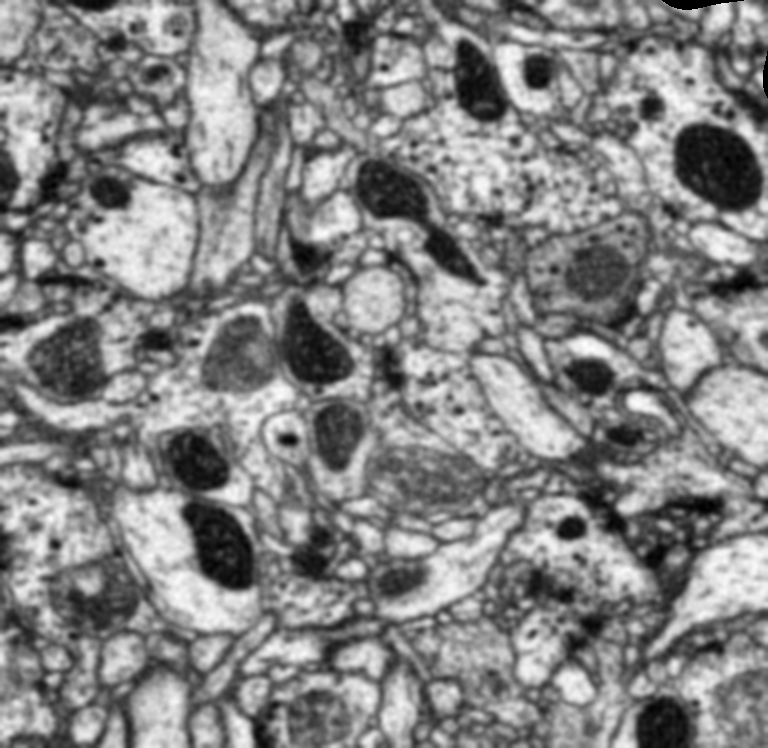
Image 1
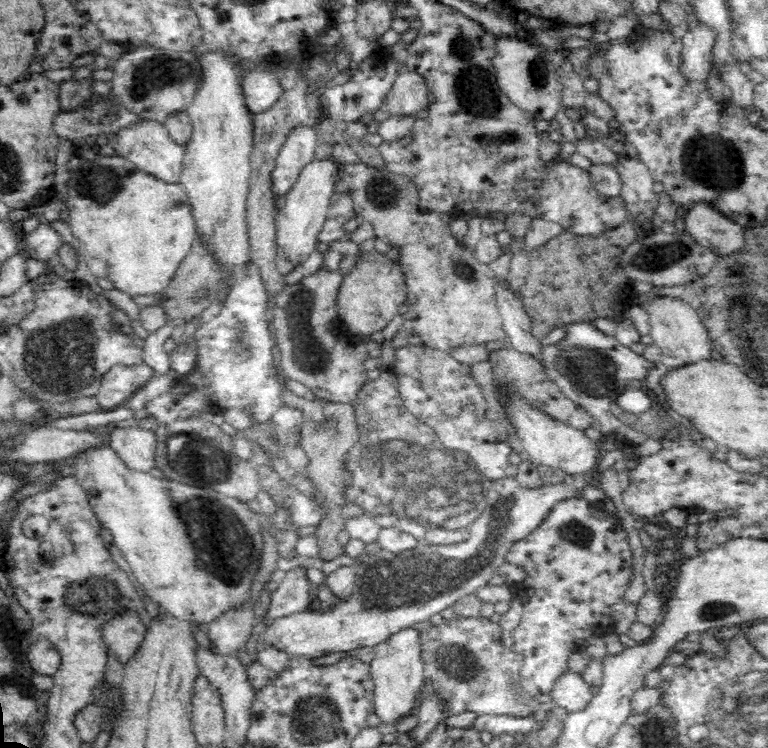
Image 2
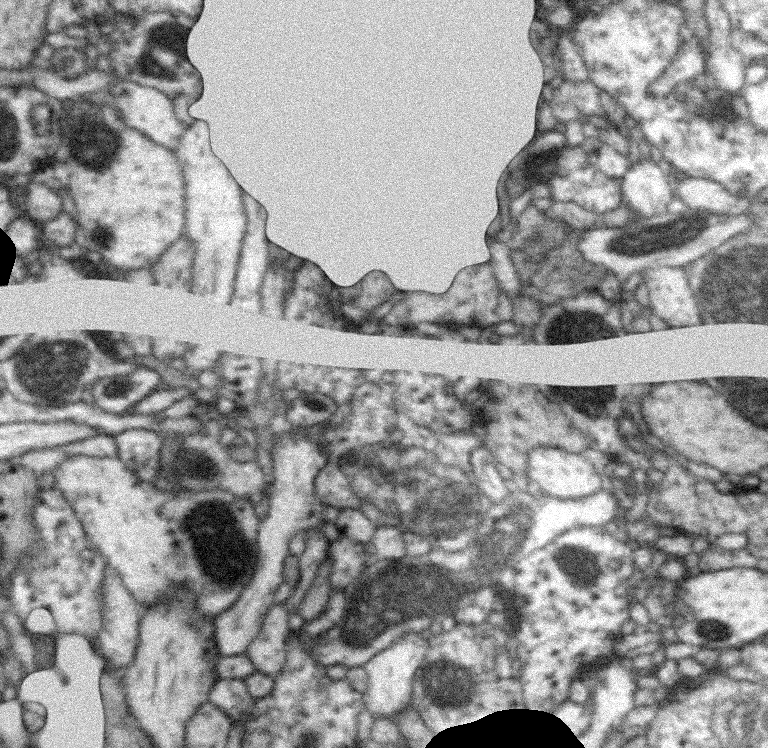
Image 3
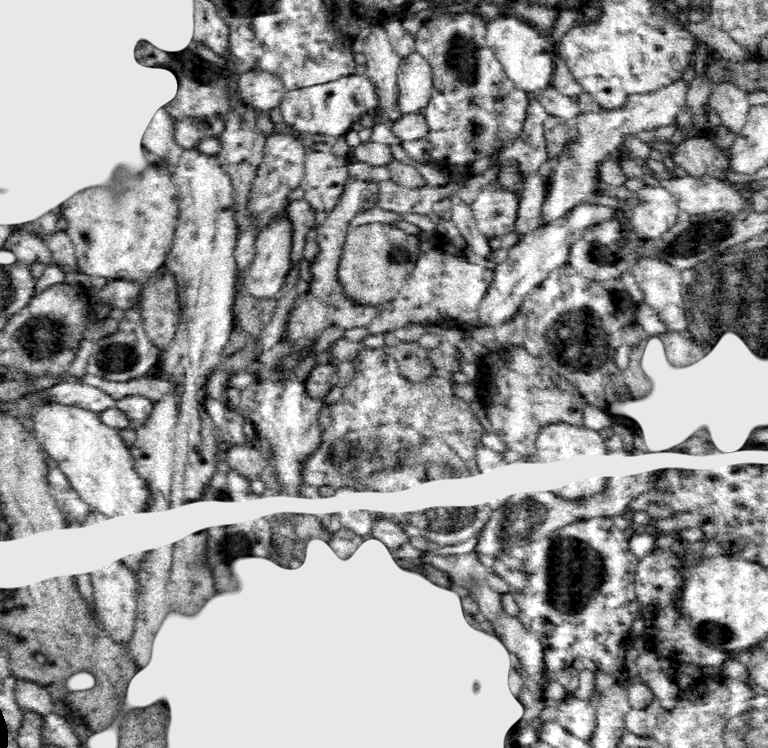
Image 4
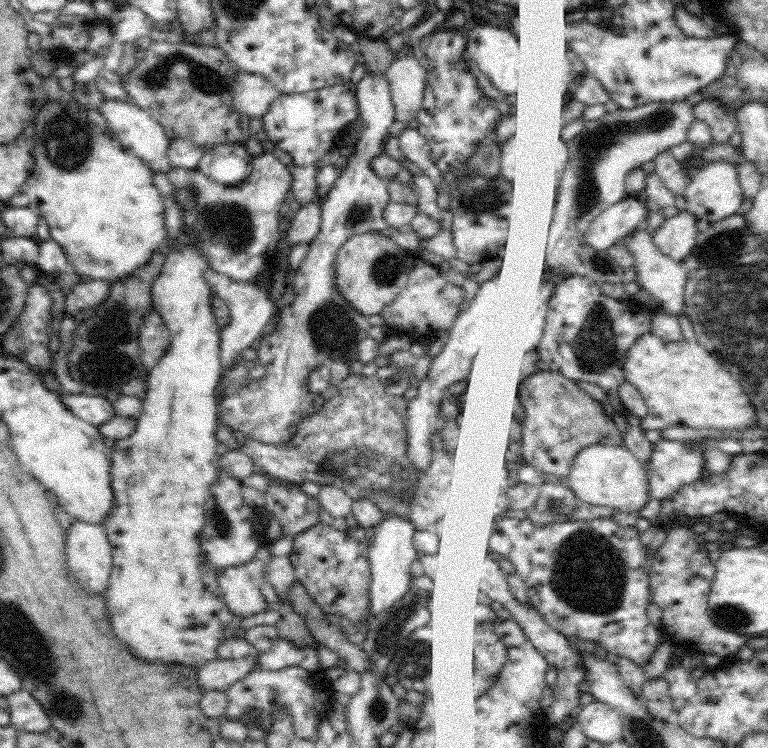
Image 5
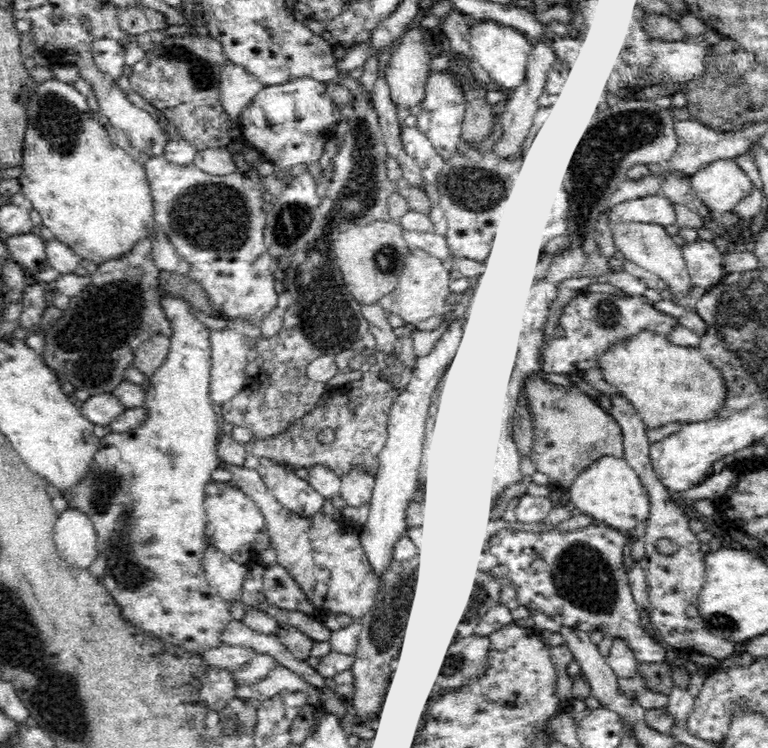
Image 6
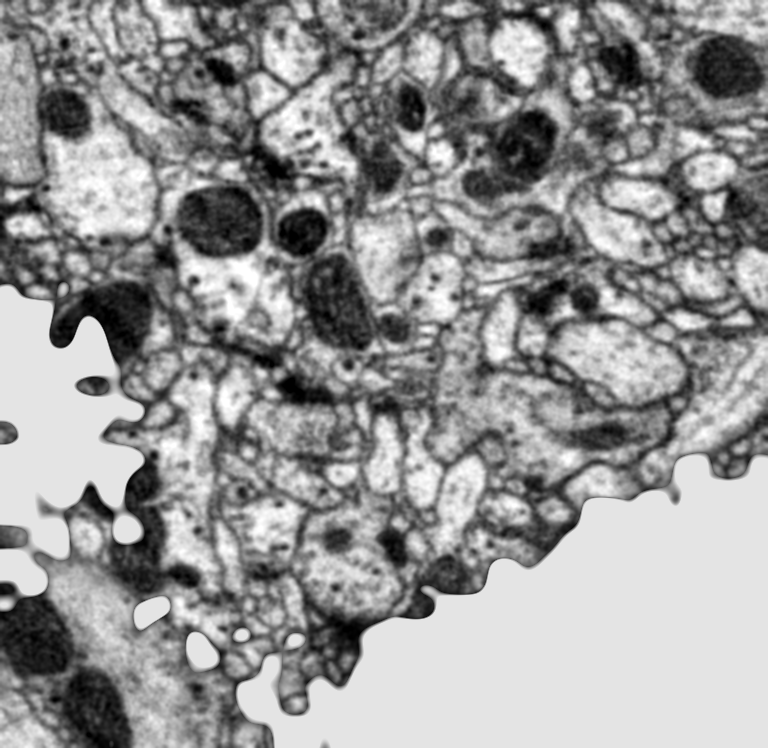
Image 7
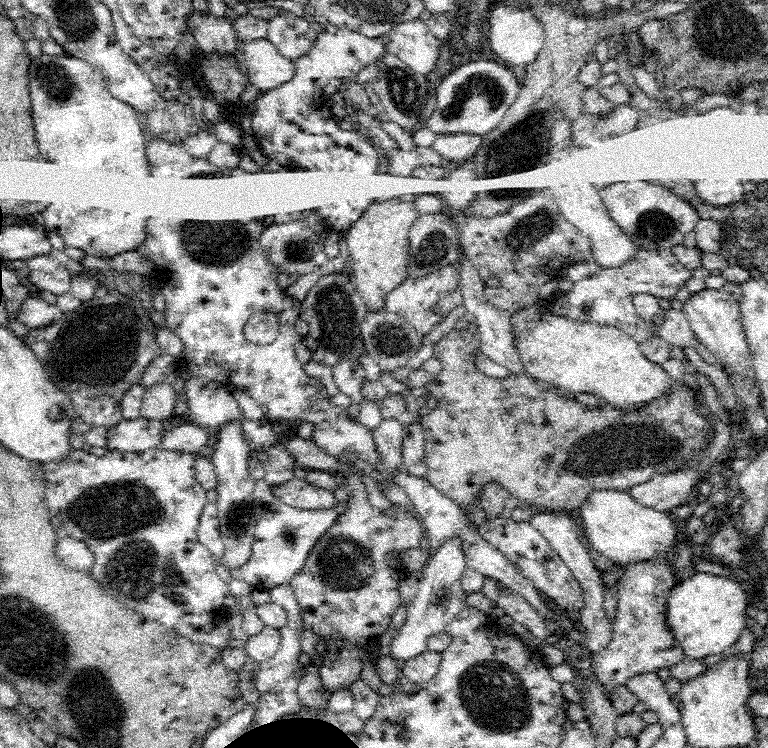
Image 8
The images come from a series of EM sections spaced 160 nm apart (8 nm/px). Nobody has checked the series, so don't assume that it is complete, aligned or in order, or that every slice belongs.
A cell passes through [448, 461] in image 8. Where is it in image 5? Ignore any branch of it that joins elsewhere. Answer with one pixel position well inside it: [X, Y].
[562, 419]

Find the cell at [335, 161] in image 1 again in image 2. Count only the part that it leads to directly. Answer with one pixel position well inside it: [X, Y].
[297, 226]

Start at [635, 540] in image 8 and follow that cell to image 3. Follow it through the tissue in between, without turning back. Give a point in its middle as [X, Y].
[565, 475]

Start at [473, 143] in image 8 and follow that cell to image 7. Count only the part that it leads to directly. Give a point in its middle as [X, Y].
[442, 157]

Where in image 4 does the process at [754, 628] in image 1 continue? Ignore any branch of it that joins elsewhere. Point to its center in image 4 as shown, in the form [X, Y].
[766, 671]

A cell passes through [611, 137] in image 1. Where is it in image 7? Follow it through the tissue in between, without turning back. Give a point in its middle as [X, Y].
[701, 280]

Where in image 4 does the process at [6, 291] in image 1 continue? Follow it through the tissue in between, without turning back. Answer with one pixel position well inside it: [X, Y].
[24, 248]

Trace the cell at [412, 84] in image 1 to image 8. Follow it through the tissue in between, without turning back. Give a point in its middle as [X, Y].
[413, 43]

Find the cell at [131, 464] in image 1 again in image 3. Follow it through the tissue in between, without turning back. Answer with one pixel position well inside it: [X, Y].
[138, 448]

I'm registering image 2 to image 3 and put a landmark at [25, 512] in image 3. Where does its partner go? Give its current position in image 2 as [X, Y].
[26, 494]

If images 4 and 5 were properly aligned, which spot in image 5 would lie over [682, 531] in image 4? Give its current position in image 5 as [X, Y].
[708, 523]

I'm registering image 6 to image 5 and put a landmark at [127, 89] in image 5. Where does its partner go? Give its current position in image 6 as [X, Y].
[119, 84]

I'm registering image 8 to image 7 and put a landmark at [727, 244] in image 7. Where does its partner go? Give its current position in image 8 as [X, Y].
[728, 265]

